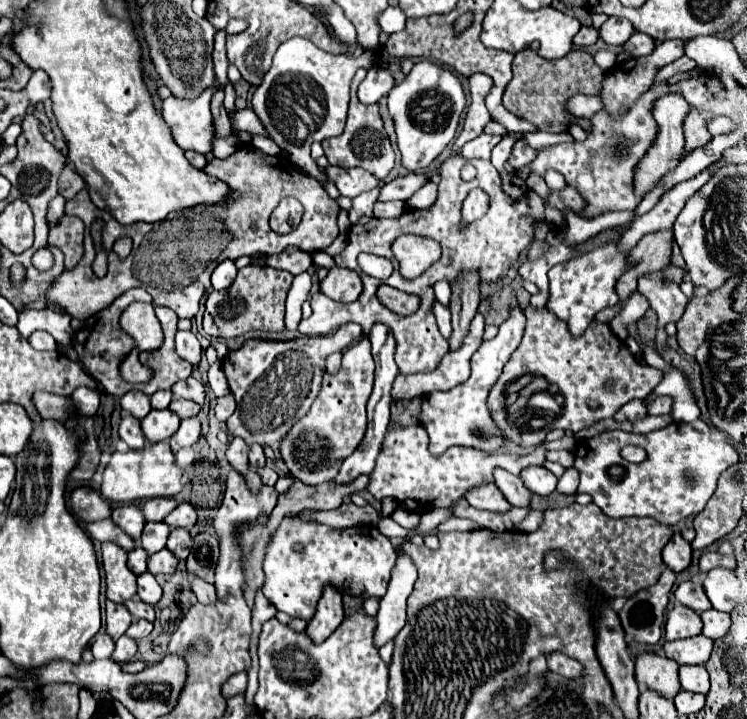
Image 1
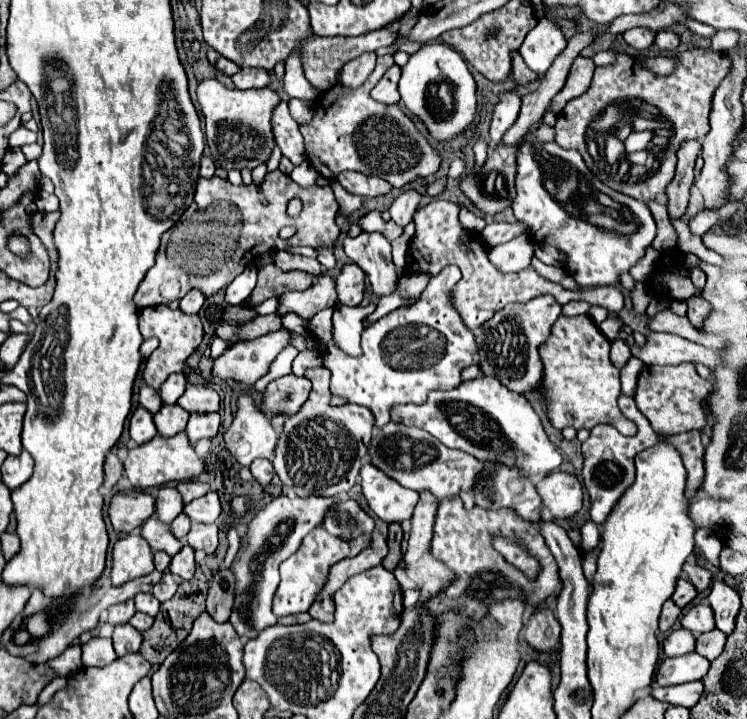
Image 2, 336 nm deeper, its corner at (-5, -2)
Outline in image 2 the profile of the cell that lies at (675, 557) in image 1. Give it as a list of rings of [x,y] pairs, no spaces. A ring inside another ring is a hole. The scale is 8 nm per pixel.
[[[678,579],[676,591],[674,591],[674,595],[672,595],[672,601],[674,601],[678,607],[686,607],[694,597],[696,597],[696,587],[692,587],[692,583],[688,583],[686,579]]]

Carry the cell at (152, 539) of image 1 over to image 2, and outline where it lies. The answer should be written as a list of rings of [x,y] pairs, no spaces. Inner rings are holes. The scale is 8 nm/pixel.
[[[180,513],[180,515],[170,523],[170,531],[172,531],[172,535],[174,535],[176,539],[184,541],[184,537],[186,537],[188,531],[190,531],[190,519],[188,519],[184,513]]]

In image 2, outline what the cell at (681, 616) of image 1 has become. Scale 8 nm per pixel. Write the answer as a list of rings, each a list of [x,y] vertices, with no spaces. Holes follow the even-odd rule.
[[[680,627],[680,629],[674,629],[666,641],[662,643],[664,647],[664,655],[666,657],[678,657],[678,655],[686,655],[686,653],[692,653],[694,647],[696,647],[696,637],[692,635],[692,631]]]

